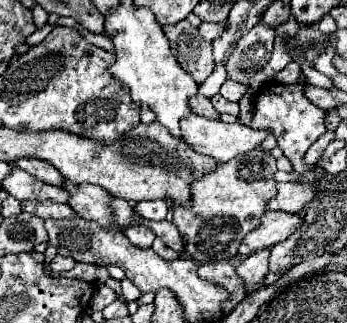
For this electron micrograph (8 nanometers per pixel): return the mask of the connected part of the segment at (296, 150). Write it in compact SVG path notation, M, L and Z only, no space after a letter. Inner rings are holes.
M299 76L297 84L291 86L261 86L255 94L253 94L253 102L255 102L255 112L253 112L253 120L251 120L251 128L253 130L271 130L273 136L277 138L277 146L283 150L283 154L291 160L293 172L299 174L301 184L317 184L321 182L327 174L323 170L315 172L315 166L307 166L303 162L307 148L325 132L325 110L317 108L315 104L311 104L305 96L305 76Z

